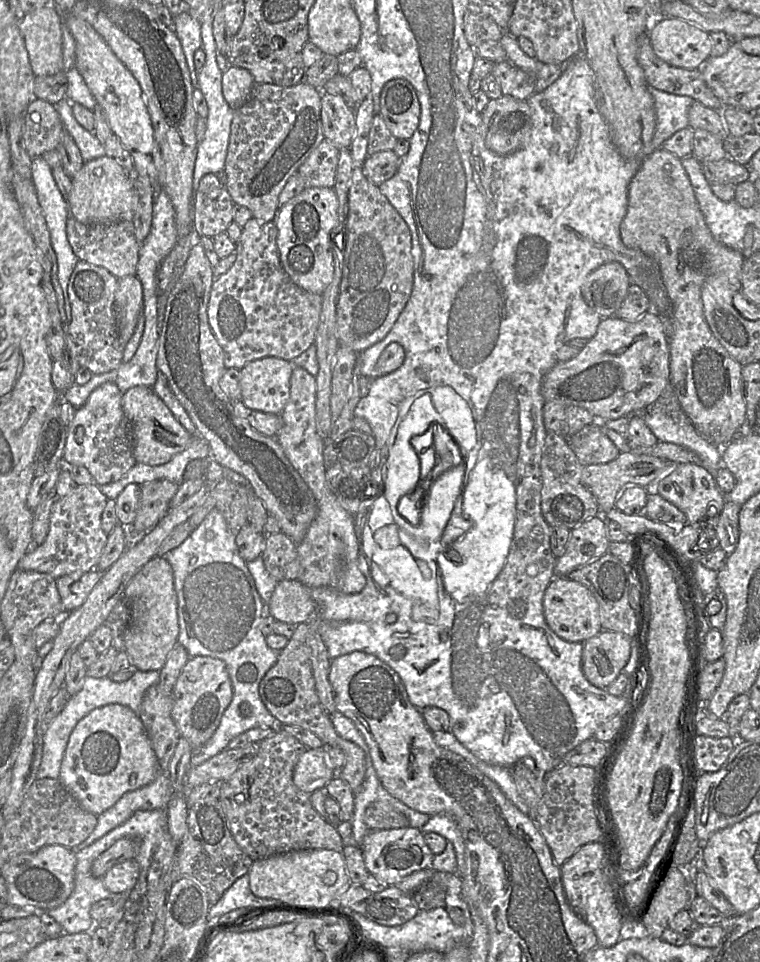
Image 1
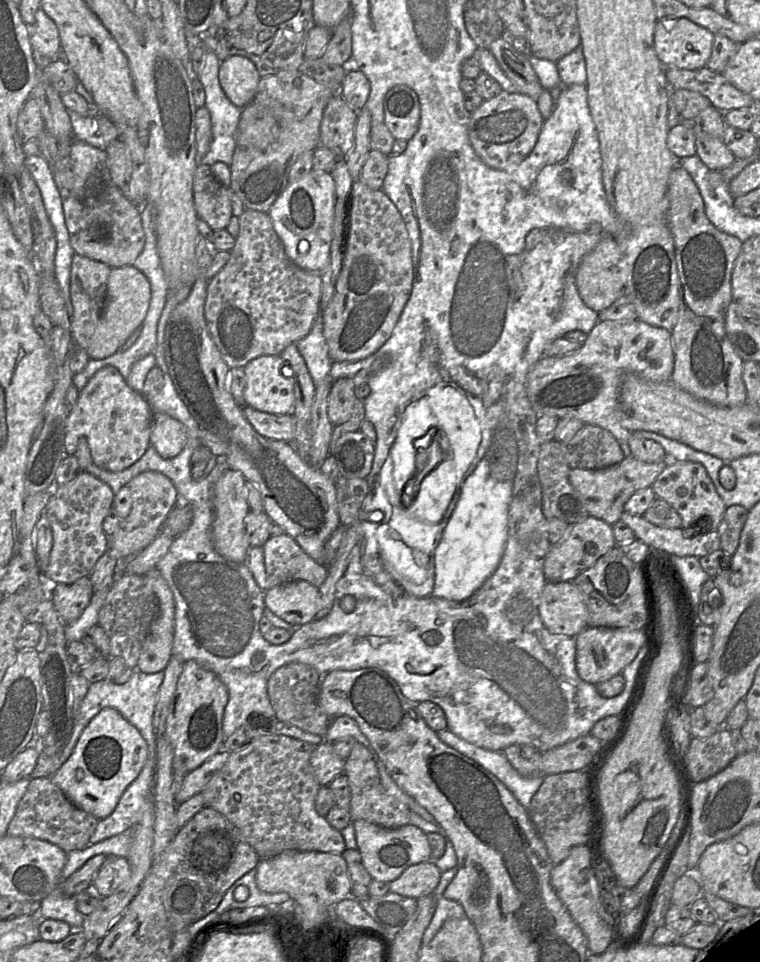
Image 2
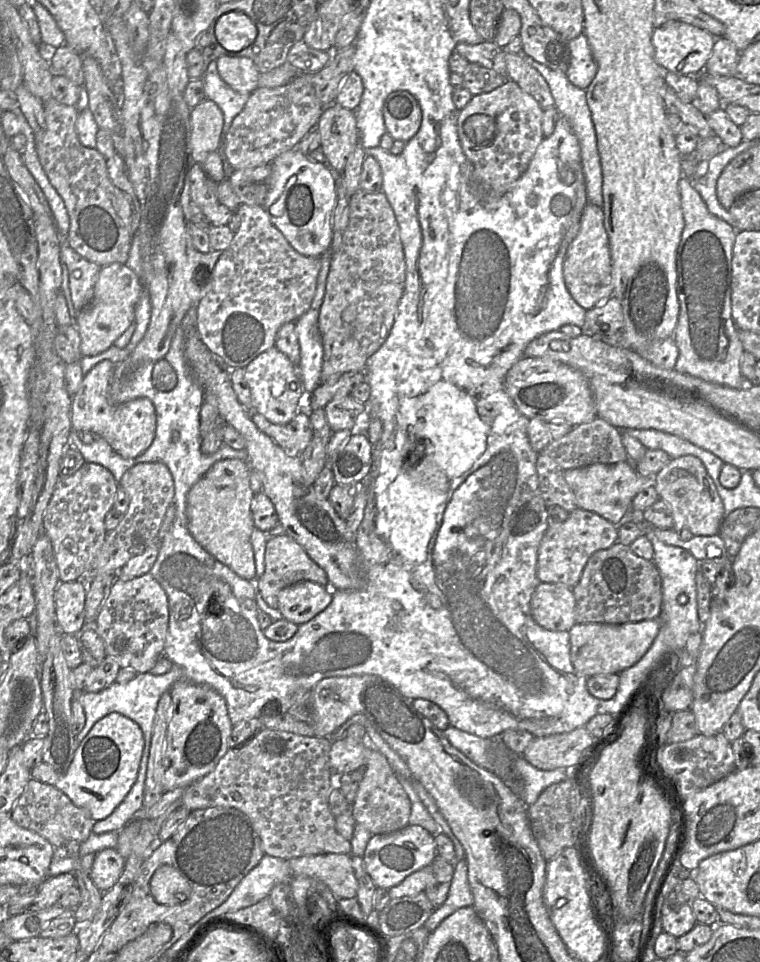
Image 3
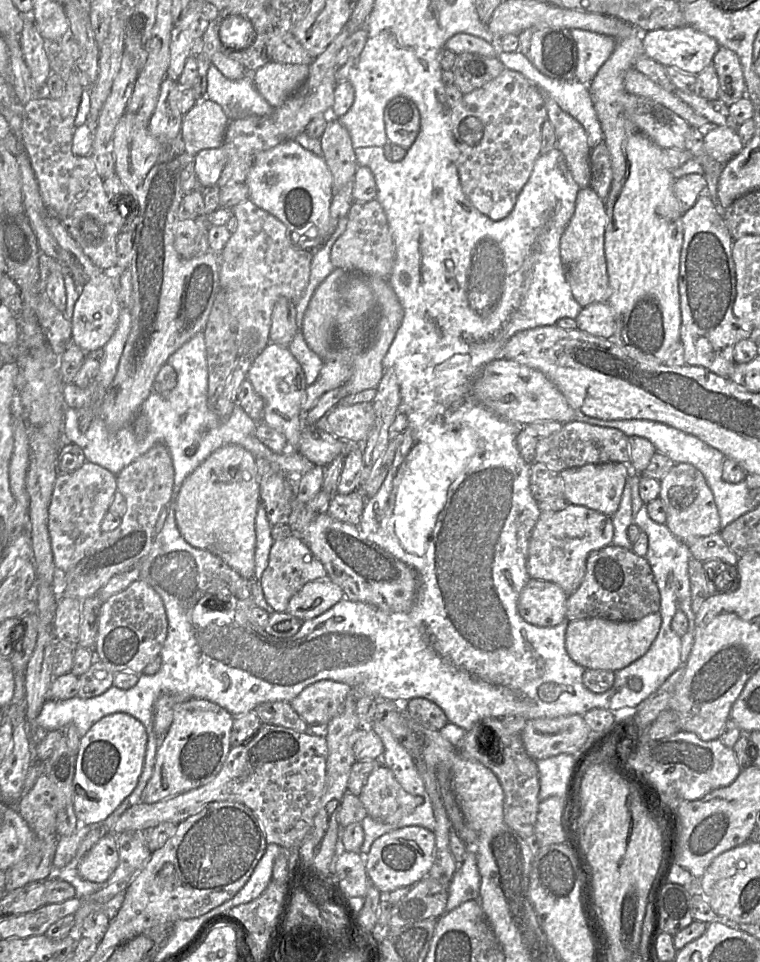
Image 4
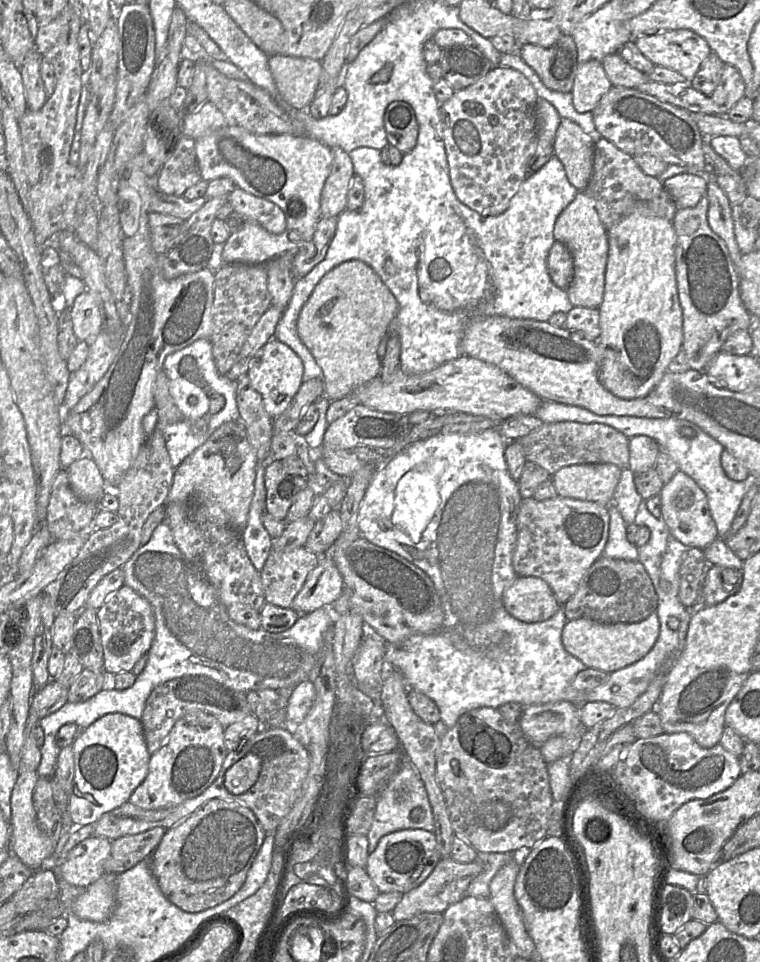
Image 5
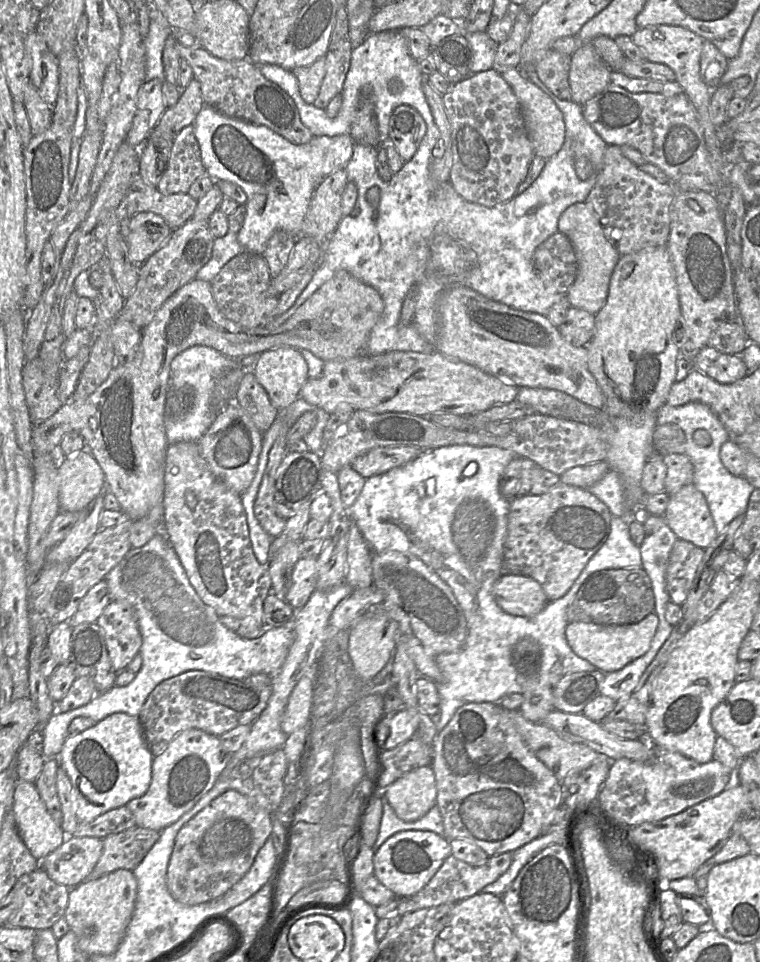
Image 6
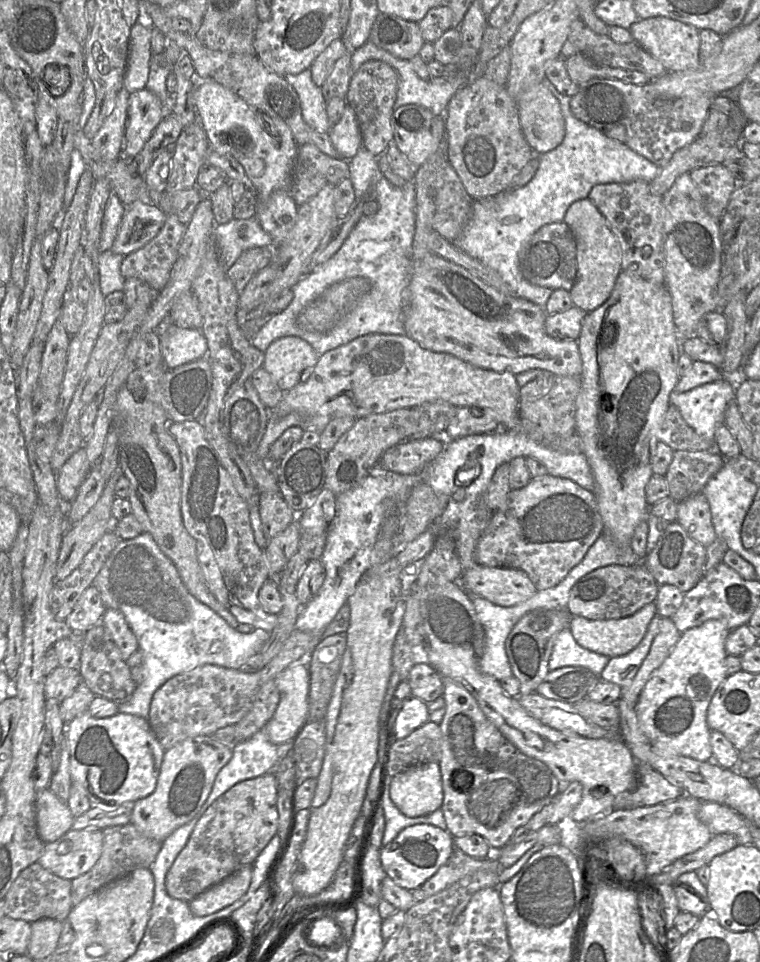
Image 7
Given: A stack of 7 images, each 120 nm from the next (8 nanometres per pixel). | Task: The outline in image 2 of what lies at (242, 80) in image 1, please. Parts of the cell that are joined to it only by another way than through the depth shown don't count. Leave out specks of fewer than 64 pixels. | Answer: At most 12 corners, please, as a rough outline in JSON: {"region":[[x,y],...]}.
{"region":[[246,57],[220,64],[220,86],[241,109],[254,99],[260,78]]}

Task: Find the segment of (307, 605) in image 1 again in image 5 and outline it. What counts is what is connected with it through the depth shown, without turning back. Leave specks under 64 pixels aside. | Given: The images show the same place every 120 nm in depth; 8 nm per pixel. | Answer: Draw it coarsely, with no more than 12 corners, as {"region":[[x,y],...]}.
{"region":[[328,555],[308,575],[291,608],[331,606],[344,590]]}

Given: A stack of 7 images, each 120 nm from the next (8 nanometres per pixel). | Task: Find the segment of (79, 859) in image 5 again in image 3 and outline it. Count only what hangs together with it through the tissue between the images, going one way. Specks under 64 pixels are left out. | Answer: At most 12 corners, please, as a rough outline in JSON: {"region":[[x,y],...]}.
{"region":[[115,848],[96,853],[90,877],[106,892],[119,880],[125,858]]}

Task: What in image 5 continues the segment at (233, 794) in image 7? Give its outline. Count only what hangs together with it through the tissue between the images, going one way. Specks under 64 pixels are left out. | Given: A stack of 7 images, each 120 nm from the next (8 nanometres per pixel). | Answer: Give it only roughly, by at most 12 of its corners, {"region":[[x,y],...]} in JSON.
{"region":[[210,799],[150,855],[166,898],[196,913],[244,884],[266,832]]}

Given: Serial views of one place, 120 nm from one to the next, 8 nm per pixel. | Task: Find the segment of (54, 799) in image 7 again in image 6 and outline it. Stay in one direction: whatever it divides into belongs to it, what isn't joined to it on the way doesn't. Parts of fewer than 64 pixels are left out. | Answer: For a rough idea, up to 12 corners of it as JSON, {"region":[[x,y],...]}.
{"region":[[18,780],[12,813],[38,861],[66,840],[34,783]]}

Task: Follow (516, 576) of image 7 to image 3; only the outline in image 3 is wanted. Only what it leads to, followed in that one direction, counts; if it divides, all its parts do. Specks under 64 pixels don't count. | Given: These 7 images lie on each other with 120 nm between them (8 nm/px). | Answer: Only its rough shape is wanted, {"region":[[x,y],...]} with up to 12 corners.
{"region":[[540,582],[530,610],[550,631],[576,624],[572,588]]}

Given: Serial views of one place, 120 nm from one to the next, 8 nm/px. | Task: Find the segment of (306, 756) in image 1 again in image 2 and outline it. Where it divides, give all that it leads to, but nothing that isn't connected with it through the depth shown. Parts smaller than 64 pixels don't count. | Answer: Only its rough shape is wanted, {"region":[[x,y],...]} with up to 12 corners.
{"region":[[324,741],[311,754],[310,766],[319,785],[343,774],[345,761]]}

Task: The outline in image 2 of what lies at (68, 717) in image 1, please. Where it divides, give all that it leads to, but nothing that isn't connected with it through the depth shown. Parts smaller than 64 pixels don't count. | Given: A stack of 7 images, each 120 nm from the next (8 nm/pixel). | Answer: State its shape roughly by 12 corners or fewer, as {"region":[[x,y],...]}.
{"region":[[164,671],[89,685],[60,754],[40,751],[31,778],[51,777],[103,708],[116,709],[156,751],[153,727]]}

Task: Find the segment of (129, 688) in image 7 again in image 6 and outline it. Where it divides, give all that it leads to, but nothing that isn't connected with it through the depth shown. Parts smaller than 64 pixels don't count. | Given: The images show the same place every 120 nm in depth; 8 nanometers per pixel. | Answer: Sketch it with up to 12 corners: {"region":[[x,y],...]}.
{"region":[[73,627],[68,664],[95,694],[113,688],[103,631]]}

